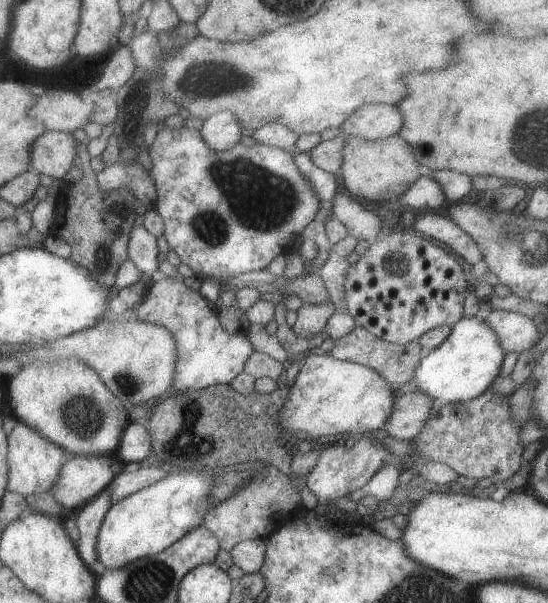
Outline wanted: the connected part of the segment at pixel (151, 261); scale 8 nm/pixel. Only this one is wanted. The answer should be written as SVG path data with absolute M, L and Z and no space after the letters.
M137 226L131 241L131 258L140 266L146 277L156 280L160 269L158 237L144 226Z

